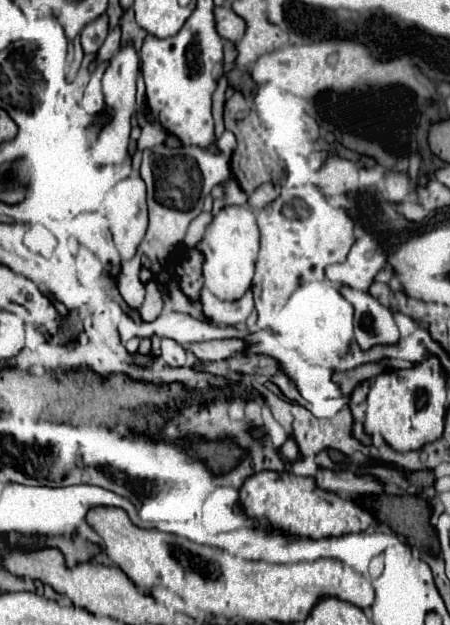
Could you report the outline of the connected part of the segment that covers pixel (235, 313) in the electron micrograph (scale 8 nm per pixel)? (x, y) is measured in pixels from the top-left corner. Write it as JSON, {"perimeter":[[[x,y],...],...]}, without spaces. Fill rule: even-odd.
{"perimeter":[[[203,290],[203,294],[201,294],[201,306],[203,306],[205,316],[211,322],[215,322],[219,326],[223,326],[223,324],[225,326],[239,326],[253,312],[253,294],[251,294],[251,290],[247,290],[243,294],[243,298],[239,298],[235,302],[229,302],[229,300],[217,298],[209,290]]]}

